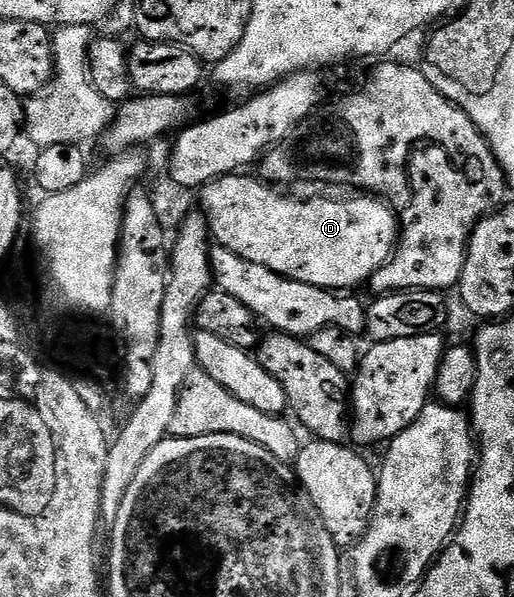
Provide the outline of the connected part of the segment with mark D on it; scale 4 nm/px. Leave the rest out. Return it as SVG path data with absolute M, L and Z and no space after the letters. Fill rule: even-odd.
M249 175L220 177L199 193L199 209L209 220L212 240L224 245L227 251L235 251L235 255L251 259L251 263L259 263L259 267L267 267L281 277L330 291L353 291L356 285L364 286L392 257L399 240L399 217L384 205L384 200L373 195L349 195L353 197L346 201L336 201L333 197L300 201L256 176L245 176Z

